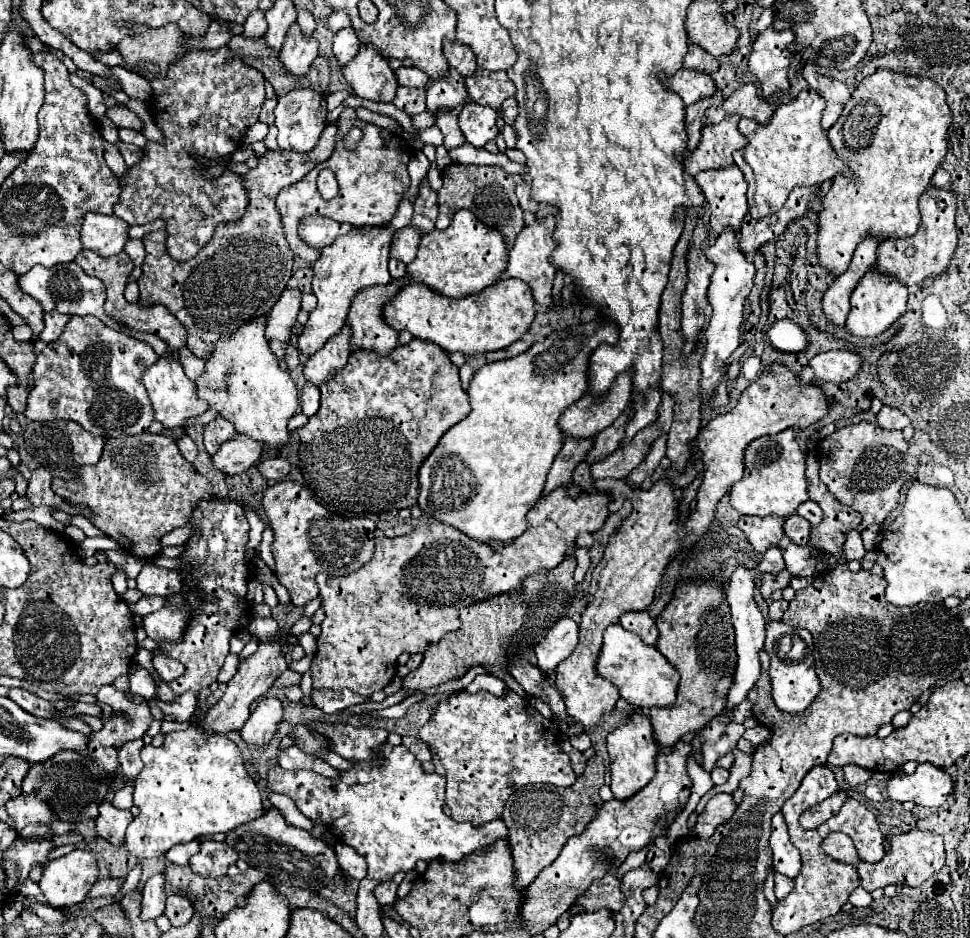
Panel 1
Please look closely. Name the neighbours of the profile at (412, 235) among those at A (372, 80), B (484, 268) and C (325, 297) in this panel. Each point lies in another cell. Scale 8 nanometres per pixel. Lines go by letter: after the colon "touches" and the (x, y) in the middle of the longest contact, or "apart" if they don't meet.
A: apart
B: touches (417, 250)
C: touches (390, 243)

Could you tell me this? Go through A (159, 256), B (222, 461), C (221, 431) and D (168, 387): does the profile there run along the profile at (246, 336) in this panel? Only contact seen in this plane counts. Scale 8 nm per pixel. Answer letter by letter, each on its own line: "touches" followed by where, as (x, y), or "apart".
A: touches (232, 334)
B: touches (252, 439)
C: touches (224, 418)
D: touches (201, 399)

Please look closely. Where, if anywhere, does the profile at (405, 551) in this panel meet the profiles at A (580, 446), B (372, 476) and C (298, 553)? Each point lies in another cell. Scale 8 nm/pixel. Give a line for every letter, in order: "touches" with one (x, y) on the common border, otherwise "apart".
A: touches (553, 490)
B: apart
C: touches (345, 574)

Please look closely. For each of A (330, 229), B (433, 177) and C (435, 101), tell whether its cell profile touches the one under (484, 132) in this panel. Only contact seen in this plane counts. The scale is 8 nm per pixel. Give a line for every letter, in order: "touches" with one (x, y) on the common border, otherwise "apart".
A: apart
B: apart
C: touches (462, 105)

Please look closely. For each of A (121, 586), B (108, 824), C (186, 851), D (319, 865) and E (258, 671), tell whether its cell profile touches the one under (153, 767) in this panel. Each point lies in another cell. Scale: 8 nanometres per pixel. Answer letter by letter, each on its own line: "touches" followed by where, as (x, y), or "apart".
A: apart
B: touches (126, 829)
C: touches (179, 844)
D: touches (247, 822)
E: touches (210, 734)

